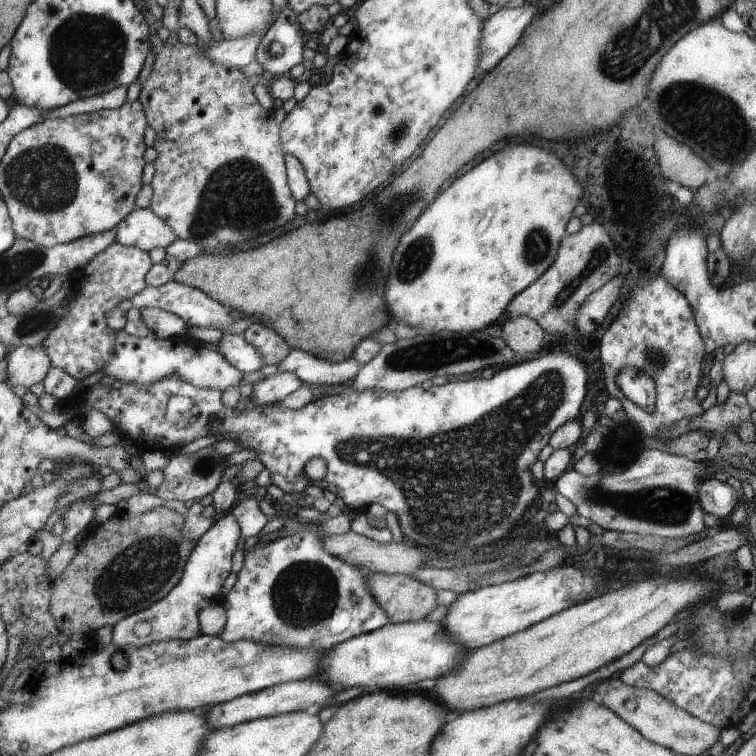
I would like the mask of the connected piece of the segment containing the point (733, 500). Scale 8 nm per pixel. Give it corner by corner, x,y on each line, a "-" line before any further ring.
719,476
707,478
698,484
698,500
705,513
719,519
733,513
739,498
736,490
727,484
723,476

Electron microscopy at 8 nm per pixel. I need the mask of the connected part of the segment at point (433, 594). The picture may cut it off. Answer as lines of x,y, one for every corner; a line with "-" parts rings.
370,573
368,590
372,590
372,596
387,611
392,624
425,620
438,607
436,602
438,589
414,580
411,575

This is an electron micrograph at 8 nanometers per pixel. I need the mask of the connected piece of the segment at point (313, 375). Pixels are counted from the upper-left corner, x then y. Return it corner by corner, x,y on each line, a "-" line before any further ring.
292,349
278,364
278,373
292,372
308,386
316,384
341,384
354,379
363,365
354,359
332,363
308,354
304,350

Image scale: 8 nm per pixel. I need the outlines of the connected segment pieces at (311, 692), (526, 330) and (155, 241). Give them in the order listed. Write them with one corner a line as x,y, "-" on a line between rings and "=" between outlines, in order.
310,679
290,681
259,690
255,693
240,695
231,701
218,704
218,706
212,705
210,712
204,716
208,726
213,731
220,728
220,726
233,727
254,719
271,717
292,711
312,711
314,710
314,705
320,705
323,708
326,700
332,698
332,694
334,694
332,688
328,684
322,684
322,682
314,682
=
528,316
506,319
502,324
502,340
522,356
536,355
544,346
545,331
=
136,208
117,228
115,241
118,244
139,247
148,252
156,247
166,249
178,237
167,222
158,218
150,208

